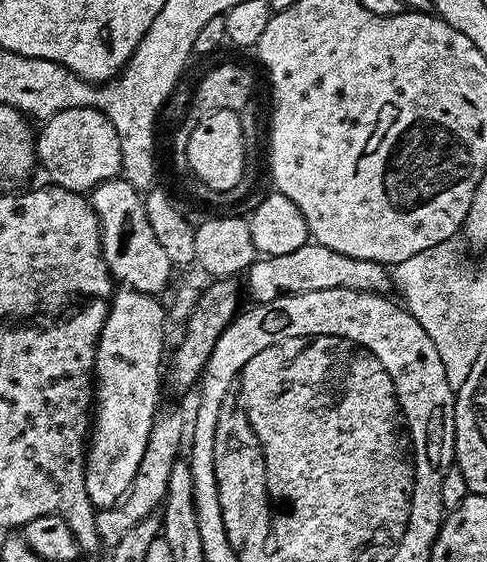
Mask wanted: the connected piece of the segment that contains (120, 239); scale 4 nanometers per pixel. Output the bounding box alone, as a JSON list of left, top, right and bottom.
[91,175,175,295]

